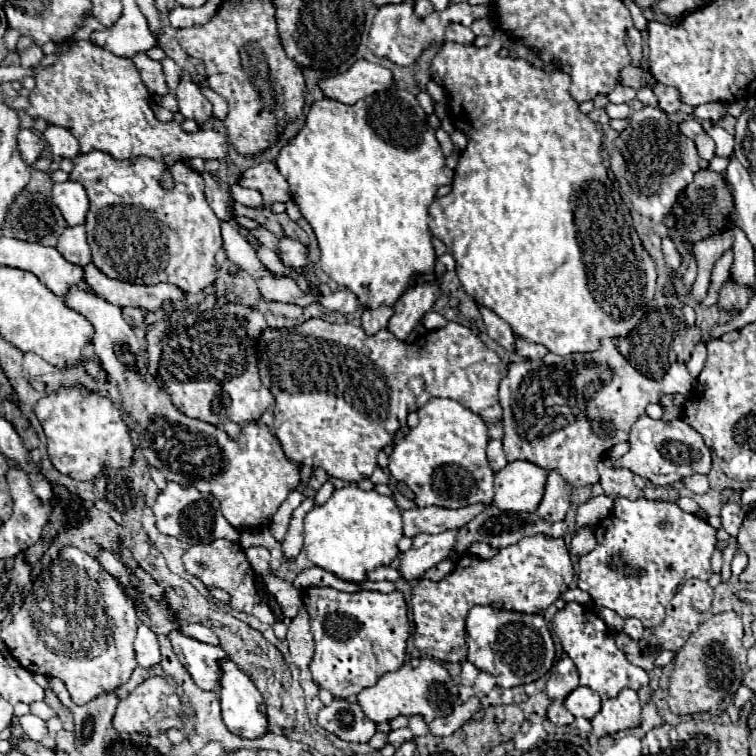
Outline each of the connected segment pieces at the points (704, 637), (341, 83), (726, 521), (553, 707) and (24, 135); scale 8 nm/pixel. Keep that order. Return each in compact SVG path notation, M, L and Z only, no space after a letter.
M735 611L711 615L699 625L695 633L689 635L689 639L675 657L675 669L671 673L669 709L675 715L687 715L697 711L717 715L727 709L727 703L731 701L747 671L747 649L741 645L741 637L743 623Z
M361 59L343 73L319 79L317 85L325 97L353 105L367 95L389 89L393 85L393 75L383 65Z
M727 501L727 503L723 505L719 517L721 517L721 521L723 521L723 529L725 529L729 535L737 537L737 531L739 531L739 527L741 527L743 519L745 519L745 513L743 513L741 505Z
M562 700L551 701L549 705L549 721L553 721L555 725L573 725L573 715L565 709Z
M21 129L17 135L17 141L19 141L21 157L27 165L33 165L45 149L45 141L31 129Z

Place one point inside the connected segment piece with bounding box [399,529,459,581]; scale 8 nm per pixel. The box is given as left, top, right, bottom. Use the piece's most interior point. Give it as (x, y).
(428, 550)

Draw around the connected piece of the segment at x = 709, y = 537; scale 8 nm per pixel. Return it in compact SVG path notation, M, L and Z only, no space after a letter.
M615 499L613 511L607 517L607 523L595 527L597 545L591 553L579 557L579 577L577 587L587 591L599 607L609 607L617 611L623 619L637 617L643 621L645 627L655 627L665 619L665 607L677 593L679 585L689 579L697 577L707 581L711 571L711 555L715 551L715 529L693 513L681 511L675 503L667 501L649 501L649 499Z

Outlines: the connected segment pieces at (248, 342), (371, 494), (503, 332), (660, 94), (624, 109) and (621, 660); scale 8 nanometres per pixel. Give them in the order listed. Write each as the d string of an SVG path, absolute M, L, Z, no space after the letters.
M225 293L221 297L207 295L195 307L183 311L171 311L163 321L147 327L147 357L149 357L149 373L159 377L163 389L169 393L173 405L187 417L201 419L215 427L225 421L233 421L239 427L255 421L259 423L263 413L275 403L271 391L261 383L255 343L257 339L251 331L265 331L269 325L261 311L239 303L235 293Z
M349 483L341 489L335 489L331 499L325 505L319 505L311 509L305 517L305 551L307 557L321 569L335 573L337 577L345 581L355 581L361 583L365 581L365 573L379 567L379 565L389 565L397 555L397 543L403 537L401 531L401 511L397 509L395 501L387 495L379 495L377 491L363 491L355 483Z
M479 305L479 311L481 311L481 315L483 315L483 321L485 321L485 327L487 327L489 337L495 339L503 349L515 351L515 345L513 345L513 331L511 331L509 323L505 323L495 311L487 309L485 305Z
M655 83L655 85L653 85L653 93L657 95L659 107L661 107L665 113L673 115L673 113L679 111L681 99L679 99L679 91L677 91L675 87L667 87L667 85L663 85L663 83Z
M609 103L607 107L605 107L605 111L607 111L607 115L611 117L611 119L629 119L631 117L631 107L629 105L613 105L613 103Z
M567 603L563 609L557 611L553 619L553 633L559 637L563 649L577 665L577 671L581 675L581 685L597 691L601 699L615 697L623 687L637 691L639 687L649 683L647 673L625 659L625 653L615 645L613 631L589 607L579 603Z

